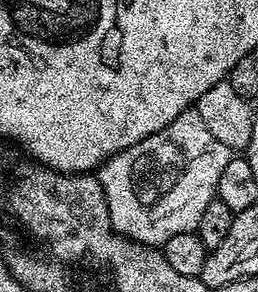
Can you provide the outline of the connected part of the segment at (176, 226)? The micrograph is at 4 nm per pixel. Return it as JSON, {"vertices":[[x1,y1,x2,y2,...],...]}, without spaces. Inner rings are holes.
{"vertices":[[189,110,174,118,174,122,166,126,166,130,158,130,158,134,150,134,150,138,109,156,108,161,98,169,98,179,102,194,106,194,112,229,134,242,149,244,151,248,160,248,170,238,174,238,174,234,196,232,206,206,217,199,218,178,222,178,222,170,229,158,230,149,222,146,222,142,218,142,218,138,214,138,214,134,206,130,206,122,202,122,195,110],[130,156,196,156,196,162,192,162,194,174,186,176,186,180,192,180,194,184,186,184,186,200,172,202,172,216,168,216,168,222,156,222,156,212,150,214,150,202,140,202,138,192,132,192]]}

